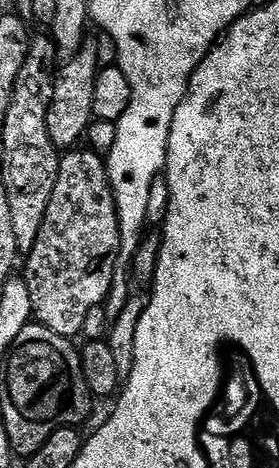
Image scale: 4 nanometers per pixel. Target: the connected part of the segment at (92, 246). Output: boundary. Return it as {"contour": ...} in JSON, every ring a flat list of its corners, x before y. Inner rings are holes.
{"contour":[[68,149,60,156,58,181,54,181,54,193,50,193,50,205,46,205,46,217,42,221,42,229,38,229,38,241,34,241,27,251,28,264,22,271,22,278,30,289,35,322,65,337,79,336,86,325,86,313,104,306,114,283,115,259,120,251,118,209,105,156,91,149,80,150]]}

